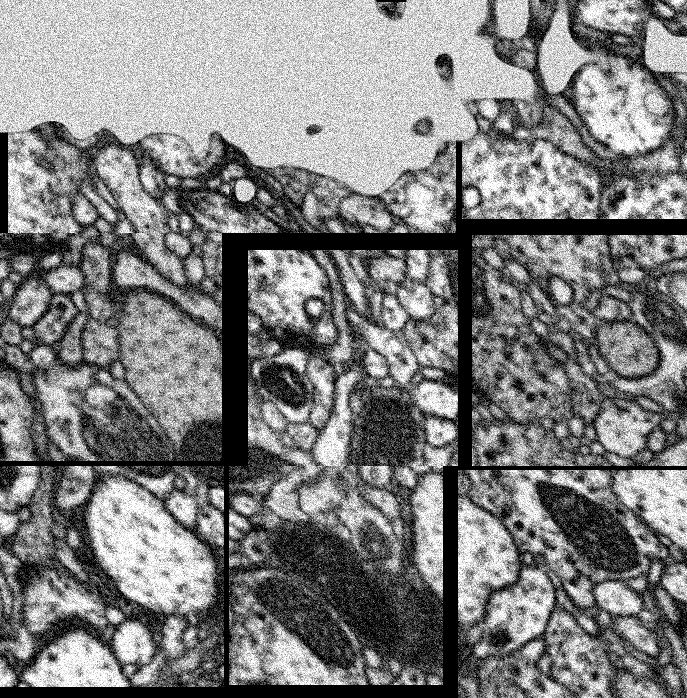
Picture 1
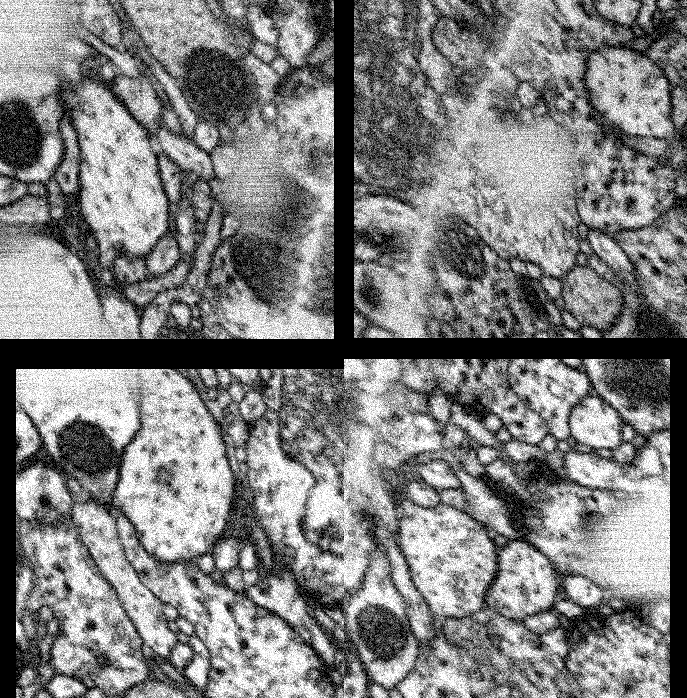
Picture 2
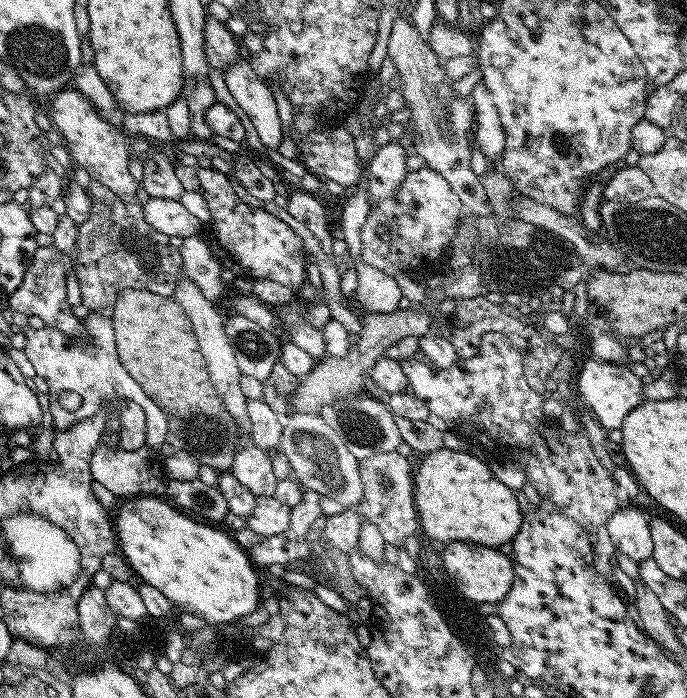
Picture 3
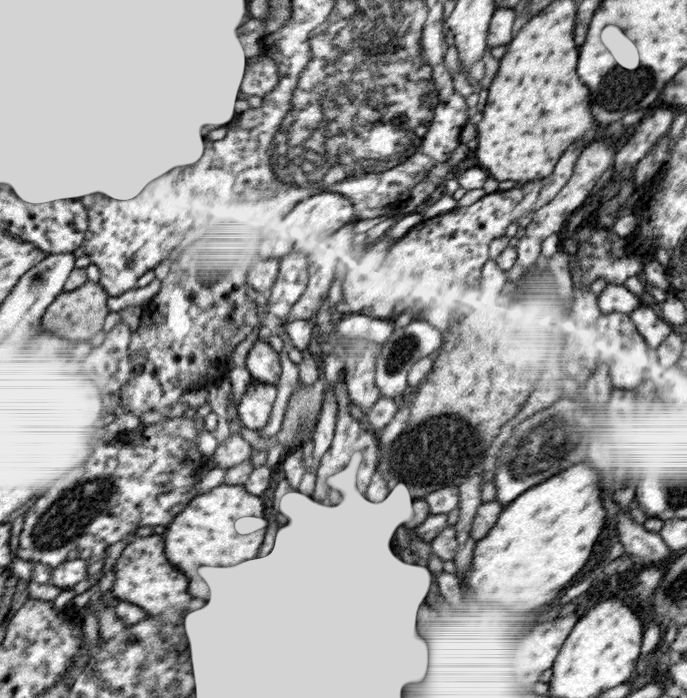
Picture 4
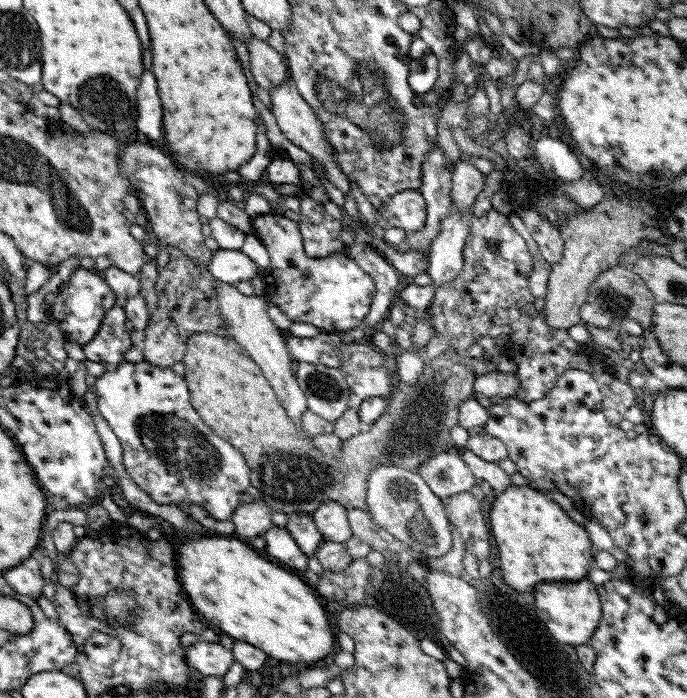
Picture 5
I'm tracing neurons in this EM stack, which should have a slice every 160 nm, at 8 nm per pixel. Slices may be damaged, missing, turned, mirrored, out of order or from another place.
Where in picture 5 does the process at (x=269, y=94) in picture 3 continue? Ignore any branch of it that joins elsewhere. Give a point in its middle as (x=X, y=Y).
(x=299, y=122)

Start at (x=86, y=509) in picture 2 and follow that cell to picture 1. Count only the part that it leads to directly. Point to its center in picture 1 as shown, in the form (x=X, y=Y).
(x=121, y=171)

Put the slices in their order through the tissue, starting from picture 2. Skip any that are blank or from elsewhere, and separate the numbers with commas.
2, 4, 1, 5, 3

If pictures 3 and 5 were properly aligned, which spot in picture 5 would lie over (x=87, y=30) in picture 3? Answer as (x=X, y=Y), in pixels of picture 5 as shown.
(x=155, y=82)

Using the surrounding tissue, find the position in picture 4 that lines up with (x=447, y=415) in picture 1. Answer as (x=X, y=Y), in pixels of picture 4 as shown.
(x=245, y=390)

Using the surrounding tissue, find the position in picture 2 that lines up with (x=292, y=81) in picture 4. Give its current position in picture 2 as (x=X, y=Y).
(x=426, y=53)

